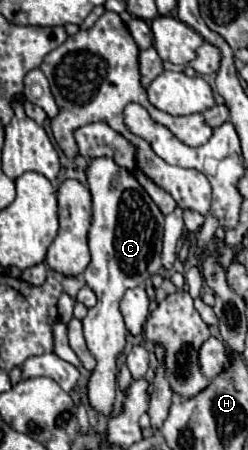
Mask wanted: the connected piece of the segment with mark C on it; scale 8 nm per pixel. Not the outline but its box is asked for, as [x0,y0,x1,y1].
[82,158,164,416]

